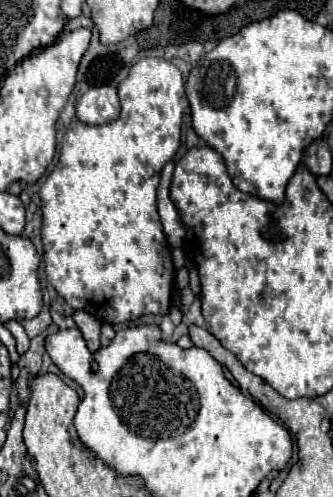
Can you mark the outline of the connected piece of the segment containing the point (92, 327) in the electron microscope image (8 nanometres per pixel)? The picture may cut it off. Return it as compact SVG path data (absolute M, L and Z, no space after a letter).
M78 310L74 312L74 322L76 326L80 328L84 340L88 342L88 350L90 352L96 352L100 348L100 328L102 328L102 322L96 320L92 314L84 312L84 310Z

